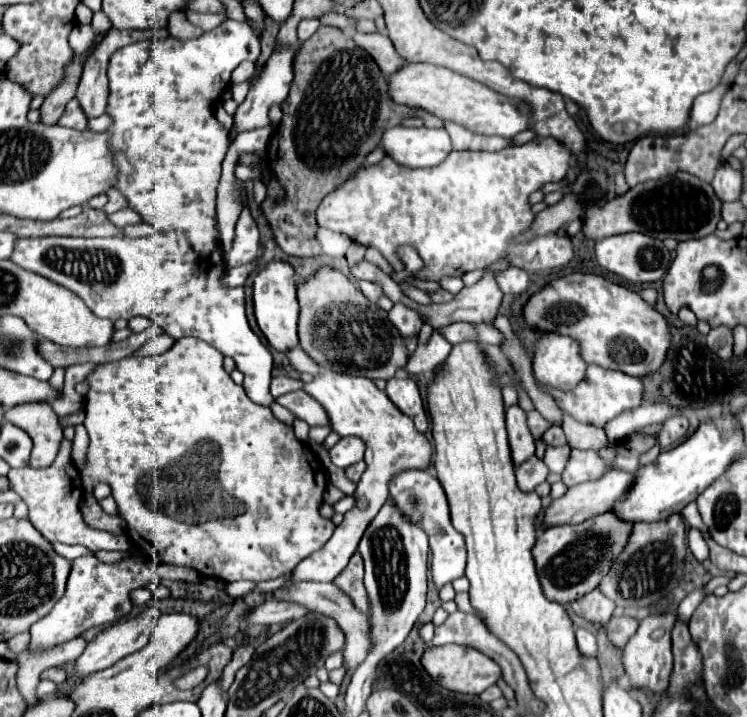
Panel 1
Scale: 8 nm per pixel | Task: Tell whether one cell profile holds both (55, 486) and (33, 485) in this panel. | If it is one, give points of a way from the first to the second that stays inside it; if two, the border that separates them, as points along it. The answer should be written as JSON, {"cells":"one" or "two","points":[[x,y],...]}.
{"cells":"one","points":[[44,483]]}

